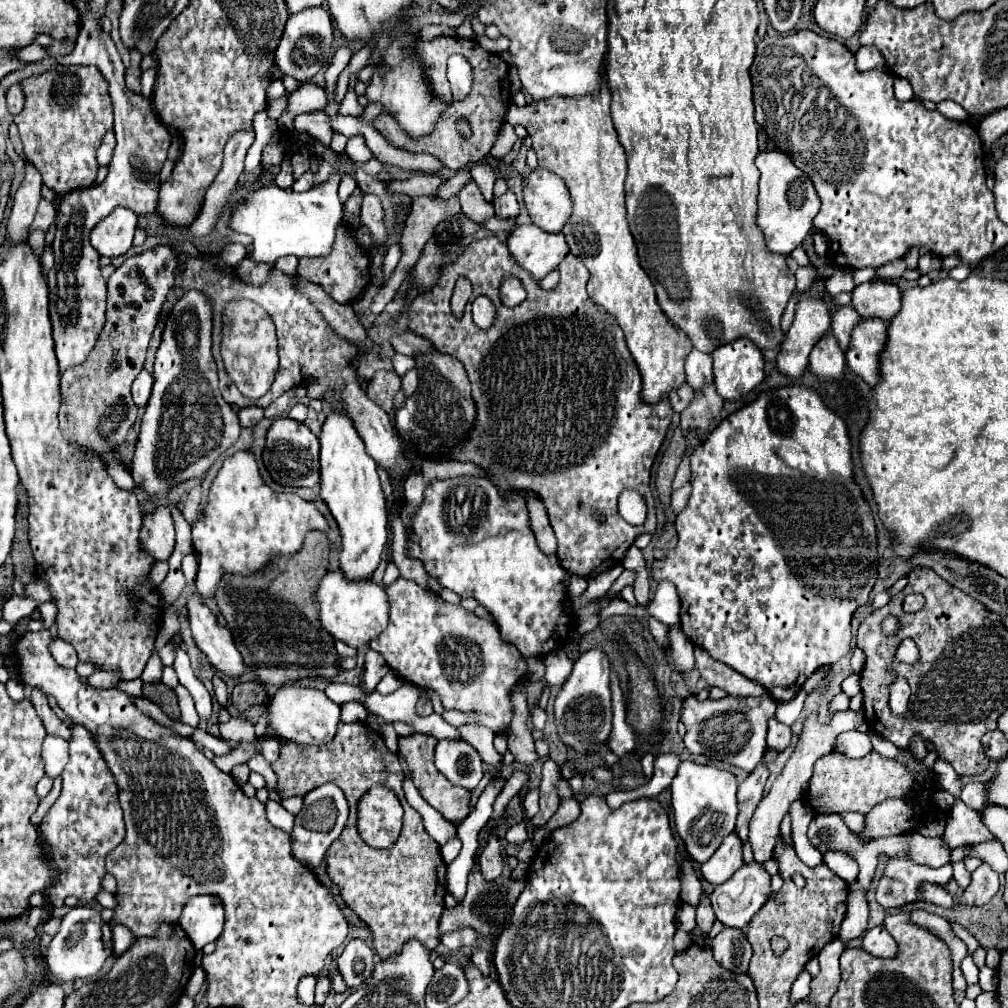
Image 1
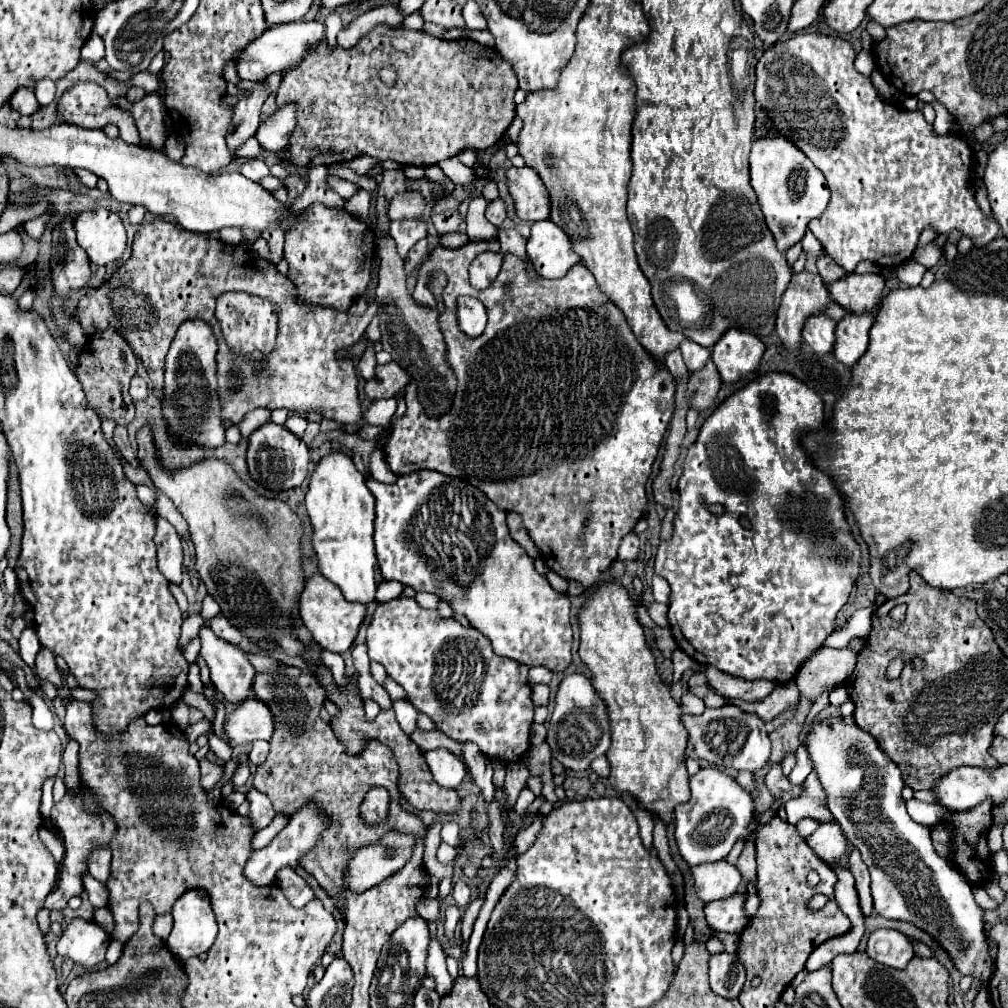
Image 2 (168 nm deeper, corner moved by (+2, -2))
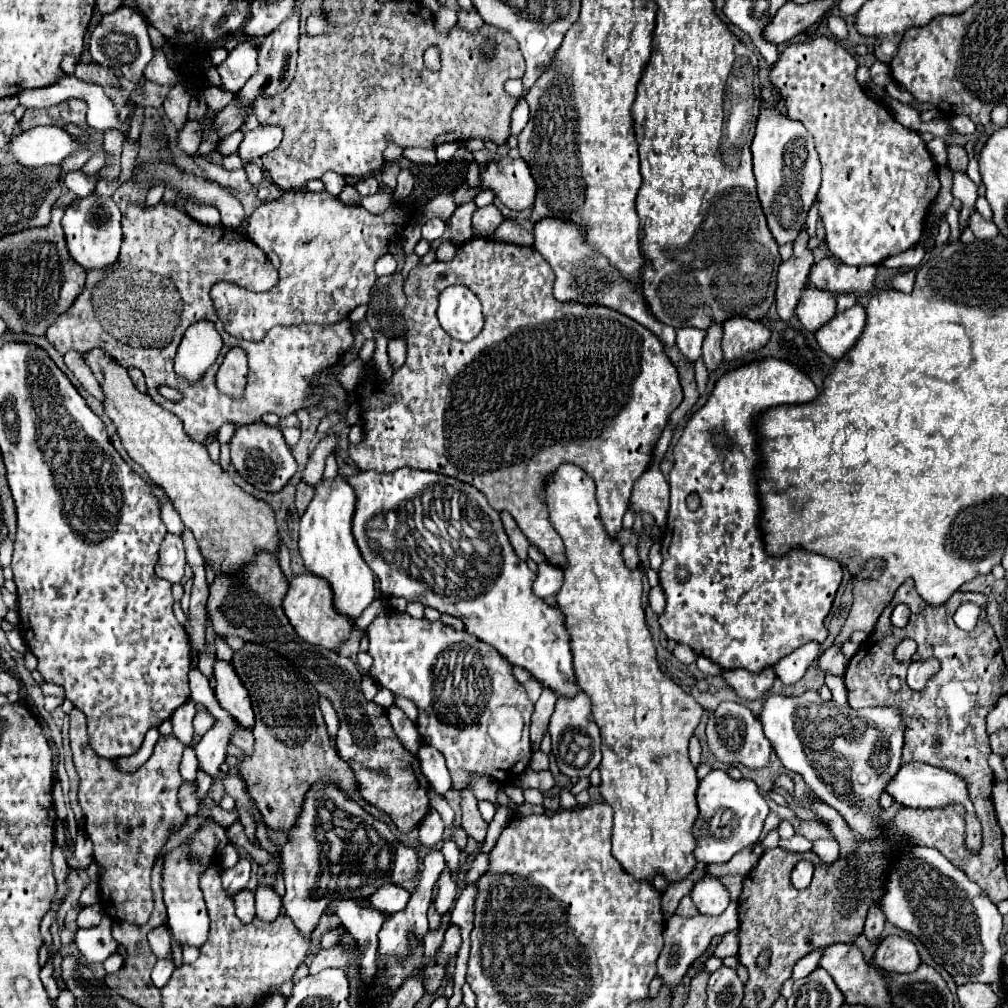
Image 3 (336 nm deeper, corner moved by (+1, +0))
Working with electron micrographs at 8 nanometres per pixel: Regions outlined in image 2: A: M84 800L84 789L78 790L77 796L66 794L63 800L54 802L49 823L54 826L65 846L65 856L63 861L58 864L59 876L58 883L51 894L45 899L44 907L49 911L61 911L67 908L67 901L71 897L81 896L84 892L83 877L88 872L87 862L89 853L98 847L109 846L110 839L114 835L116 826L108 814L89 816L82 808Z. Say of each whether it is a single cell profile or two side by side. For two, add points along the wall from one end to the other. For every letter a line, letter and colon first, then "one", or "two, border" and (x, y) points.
A: one

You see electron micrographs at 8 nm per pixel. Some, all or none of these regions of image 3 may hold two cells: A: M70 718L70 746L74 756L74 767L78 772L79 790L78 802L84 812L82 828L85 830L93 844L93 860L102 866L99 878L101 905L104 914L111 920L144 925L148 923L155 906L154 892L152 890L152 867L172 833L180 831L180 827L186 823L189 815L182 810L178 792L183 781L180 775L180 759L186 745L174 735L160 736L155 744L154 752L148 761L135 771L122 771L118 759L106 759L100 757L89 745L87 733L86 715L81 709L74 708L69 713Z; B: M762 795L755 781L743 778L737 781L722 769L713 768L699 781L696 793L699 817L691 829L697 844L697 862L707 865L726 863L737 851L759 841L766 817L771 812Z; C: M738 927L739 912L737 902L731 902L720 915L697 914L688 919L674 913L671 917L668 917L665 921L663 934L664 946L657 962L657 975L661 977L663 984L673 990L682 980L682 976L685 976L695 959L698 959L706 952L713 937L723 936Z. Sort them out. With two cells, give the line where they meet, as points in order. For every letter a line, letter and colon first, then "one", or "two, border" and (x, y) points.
A: one
B: one
C: one

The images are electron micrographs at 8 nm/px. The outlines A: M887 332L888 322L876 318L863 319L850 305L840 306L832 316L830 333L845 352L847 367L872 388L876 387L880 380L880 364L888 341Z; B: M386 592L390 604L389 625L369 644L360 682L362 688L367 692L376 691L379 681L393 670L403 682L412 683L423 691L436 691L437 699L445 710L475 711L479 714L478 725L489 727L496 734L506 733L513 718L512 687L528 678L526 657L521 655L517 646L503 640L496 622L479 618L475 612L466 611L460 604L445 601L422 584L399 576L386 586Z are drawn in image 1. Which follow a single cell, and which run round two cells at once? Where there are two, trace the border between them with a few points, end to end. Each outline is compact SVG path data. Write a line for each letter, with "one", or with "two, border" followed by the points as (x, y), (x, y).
A: two, border (862, 318), (850, 333), (849, 346), (845, 352)
B: two, border (369, 649), (378, 652), (390, 669)

